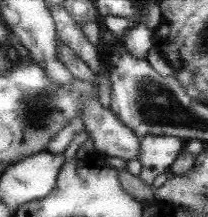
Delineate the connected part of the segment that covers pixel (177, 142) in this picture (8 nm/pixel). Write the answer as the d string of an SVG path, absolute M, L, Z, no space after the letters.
M146 135L141 140L138 159L142 165L139 177L147 187L153 186L159 175L170 170L186 146L186 140L170 135Z

